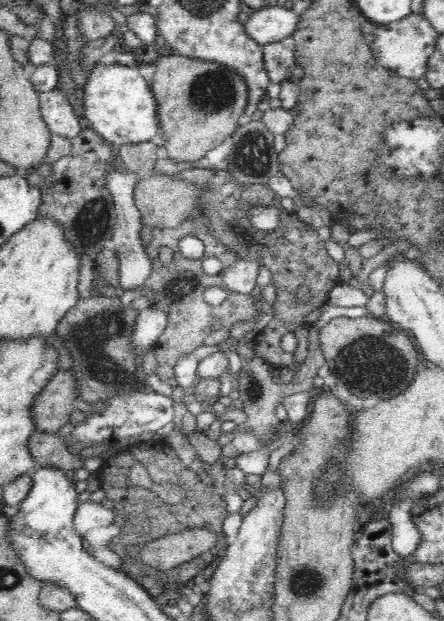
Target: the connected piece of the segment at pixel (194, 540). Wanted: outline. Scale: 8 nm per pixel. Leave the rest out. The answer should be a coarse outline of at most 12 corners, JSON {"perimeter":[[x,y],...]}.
{"perimeter":[[205,527],[170,531],[139,555],[167,571],[209,551],[216,534]]}

